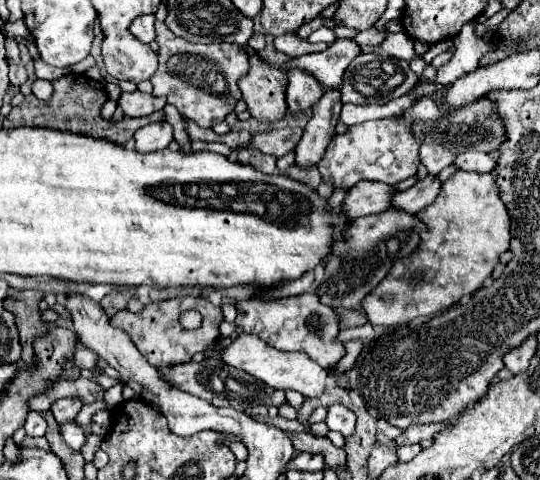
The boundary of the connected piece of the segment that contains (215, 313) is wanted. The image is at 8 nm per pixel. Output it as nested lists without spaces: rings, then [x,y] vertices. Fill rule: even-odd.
[[[174,297],[174,299],[164,299],[146,305],[140,313],[130,313],[128,309],[118,311],[114,317],[110,317],[110,325],[126,331],[132,339],[132,343],[138,347],[140,353],[148,359],[152,367],[172,367],[178,363],[188,363],[192,357],[200,351],[206,351],[216,345],[220,333],[218,333],[218,323],[222,321],[222,309],[206,297]],[[184,311],[198,311],[202,315],[202,325],[198,329],[184,329],[180,325],[180,315]]]

